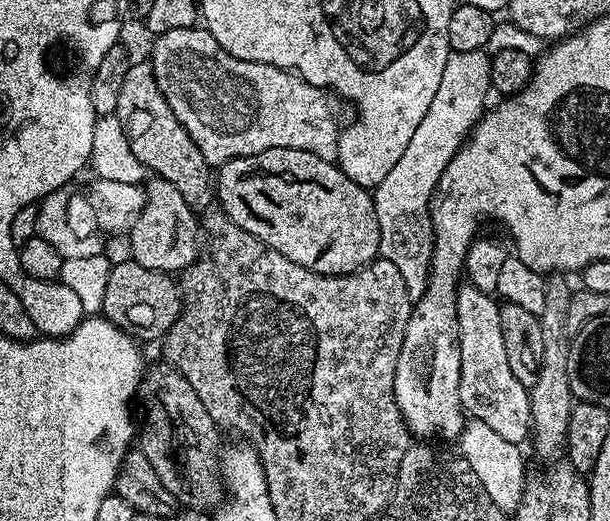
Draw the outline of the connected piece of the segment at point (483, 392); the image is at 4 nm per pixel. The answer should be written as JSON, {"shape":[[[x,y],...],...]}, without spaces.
{"shape":[[[462,284],[458,288],[458,343],[460,344],[460,400],[462,401],[463,411],[473,421],[488,424],[488,428],[492,428],[492,432],[496,432],[496,436],[500,436],[509,442],[525,443],[525,438],[527,441],[532,434],[530,428],[530,391],[527,386],[520,384],[520,380],[516,380],[516,375],[512,373],[512,368],[508,365],[508,356],[504,349],[504,332],[500,332],[499,303],[491,295],[480,292],[480,288],[476,288],[471,284]]]}

